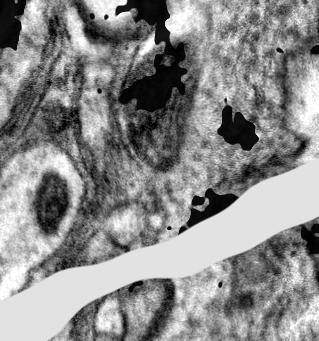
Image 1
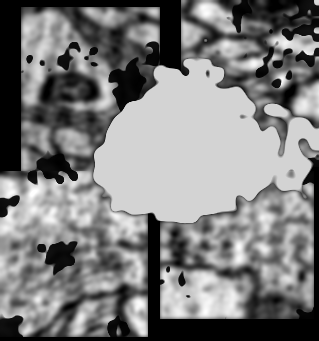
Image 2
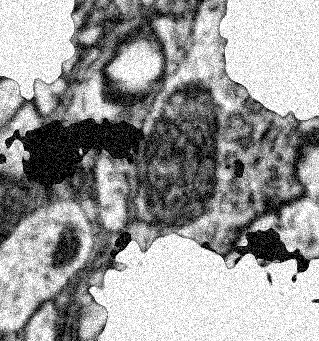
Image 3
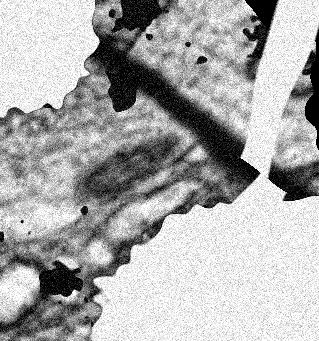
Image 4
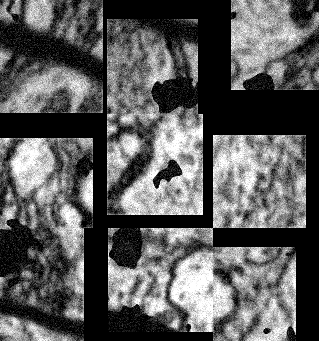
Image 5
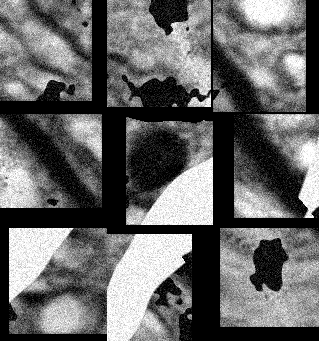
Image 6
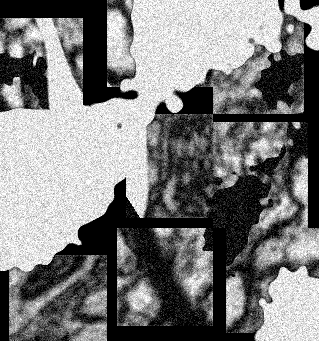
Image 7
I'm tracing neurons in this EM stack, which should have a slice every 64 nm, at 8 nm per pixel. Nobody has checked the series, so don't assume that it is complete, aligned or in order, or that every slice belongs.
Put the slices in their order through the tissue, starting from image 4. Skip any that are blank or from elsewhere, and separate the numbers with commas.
4, 6, 2, 5, 1, 7, 3

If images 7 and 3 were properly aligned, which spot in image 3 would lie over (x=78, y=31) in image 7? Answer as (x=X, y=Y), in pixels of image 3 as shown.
(x=128, y=11)

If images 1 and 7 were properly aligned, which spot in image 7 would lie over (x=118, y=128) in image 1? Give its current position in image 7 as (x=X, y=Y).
(x=162, y=187)

